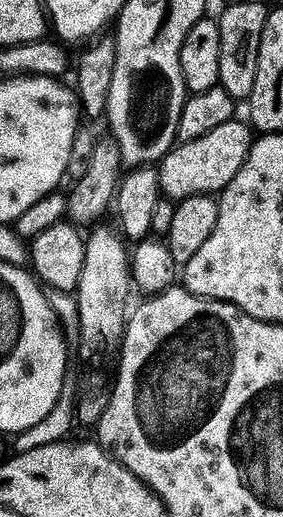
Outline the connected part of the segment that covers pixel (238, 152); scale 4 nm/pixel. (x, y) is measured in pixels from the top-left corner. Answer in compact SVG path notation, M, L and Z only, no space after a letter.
M232 121L217 125L197 141L180 142L158 164L159 189L166 198L182 201L199 196L218 196L241 173L251 152L253 131L246 122Z

